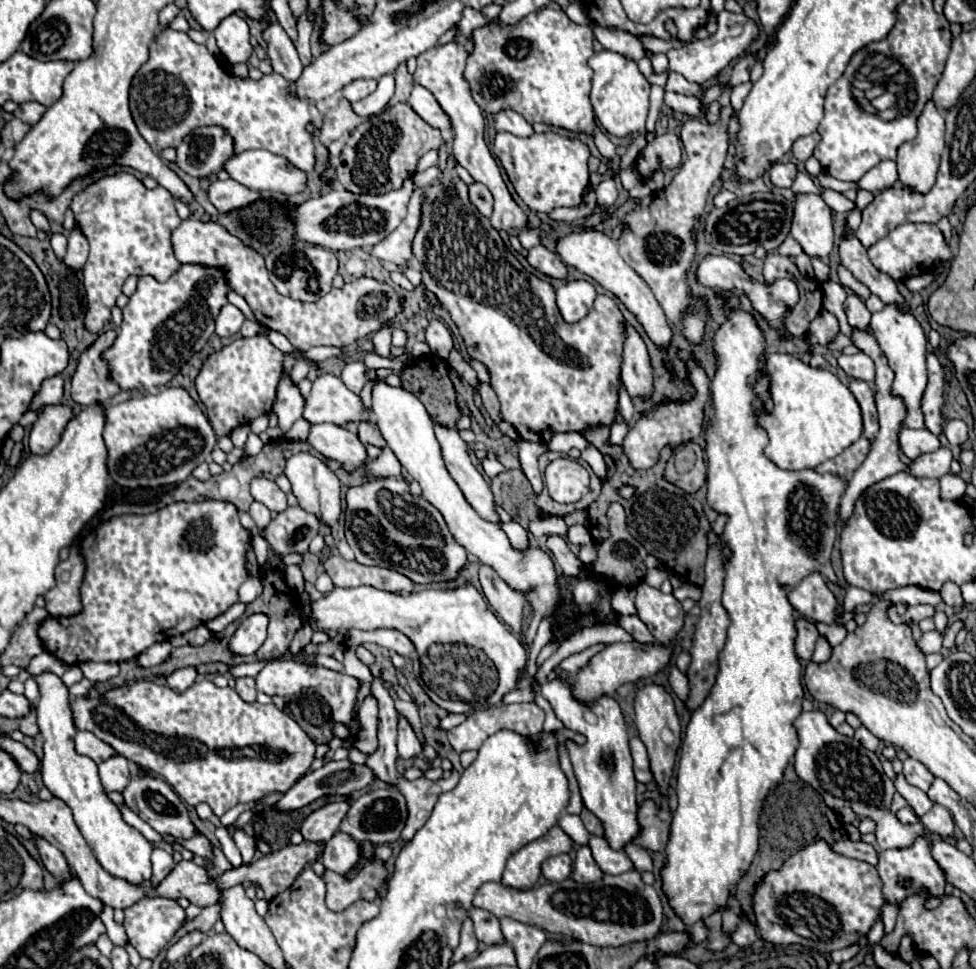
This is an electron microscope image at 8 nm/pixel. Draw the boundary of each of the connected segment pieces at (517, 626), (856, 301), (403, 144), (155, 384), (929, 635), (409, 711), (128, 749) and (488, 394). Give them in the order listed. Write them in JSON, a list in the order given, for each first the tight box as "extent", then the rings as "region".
[{"extent":[479,566,525,634],"region":[[[481,566],[479,580],[483,586],[483,594],[499,614],[501,622],[515,634],[521,634],[523,626],[523,604],[525,598],[521,592],[509,588],[489,566]]]},{"extent":[845,294,871,330],"region":[[[855,294],[847,296],[845,300],[845,314],[847,314],[847,320],[853,328],[859,328],[859,330],[867,330],[869,328],[869,320],[871,320],[871,312],[865,308],[863,300]]]},{"extent":[335,104,441,194],"region":[[[395,104],[355,128],[335,162],[337,180],[355,194],[383,194],[401,188],[403,180],[413,176],[419,158],[429,150],[437,150],[441,142],[441,132],[421,120],[409,104]]]},{"extent":[101,264,227,396],"region":[[[181,264],[167,282],[157,282],[153,276],[139,276],[137,290],[123,308],[119,334],[113,346],[101,354],[109,368],[109,380],[129,396],[167,386],[179,368],[215,332],[217,312],[227,304],[227,294],[225,272],[221,268],[205,268],[203,264]]]},{"extent":[917,630,941,656],"region":[[[933,630],[933,632],[925,632],[921,636],[921,640],[917,640],[917,648],[927,656],[927,654],[935,654],[935,652],[941,652],[941,632]]]},{"extent":[389,690,423,742],"region":[[[389,690],[391,692],[391,698],[395,700],[395,704],[397,704],[397,710],[413,724],[413,728],[417,730],[417,734],[419,734],[419,738],[421,738],[421,742],[423,742],[423,734],[421,734],[421,726],[419,726],[419,714],[417,714],[417,708],[413,706],[413,702],[403,702],[401,698],[397,698],[397,694],[393,692],[393,690]]]},{"extent":[71,680,317,816],"region":[[[141,680],[141,682],[135,682],[135,684],[129,684],[129,686],[121,686],[121,688],[113,688],[97,698],[87,698],[87,696],[75,696],[71,698],[71,712],[73,712],[73,722],[77,724],[77,730],[89,730],[93,732],[97,738],[101,738],[103,742],[107,742],[117,754],[125,756],[127,760],[135,762],[137,766],[141,766],[143,770],[151,770],[153,774],[165,778],[173,790],[177,792],[177,796],[191,804],[191,806],[197,806],[201,802],[209,804],[211,810],[217,814],[217,816],[223,816],[227,810],[231,810],[233,806],[237,804],[247,804],[247,802],[257,802],[257,800],[263,800],[265,796],[271,796],[275,792],[287,792],[301,776],[307,774],[307,770],[311,768],[313,760],[315,760],[315,748],[317,744],[301,730],[301,726],[283,710],[279,710],[275,704],[259,704],[259,702],[251,702],[247,704],[245,700],[241,700],[237,696],[237,692],[233,688],[219,688],[215,686],[211,680],[203,680],[203,682],[195,682],[189,690],[185,690],[183,694],[179,692],[173,692],[169,686],[157,686],[155,682],[147,682],[147,680]]]},{"extent":[479,384,501,422],"region":[[[481,384],[481,386],[479,386],[479,394],[481,394],[481,398],[483,398],[483,406],[485,406],[485,410],[489,412],[489,416],[491,416],[495,422],[499,422],[499,420],[501,420],[501,416],[499,416],[499,400],[497,400],[495,392],[491,390],[491,386],[489,386],[489,384]]]}]

